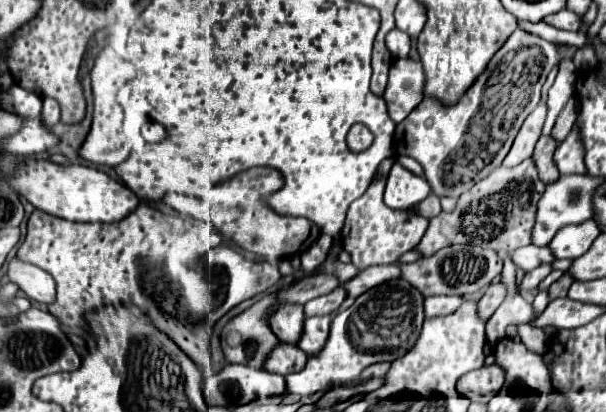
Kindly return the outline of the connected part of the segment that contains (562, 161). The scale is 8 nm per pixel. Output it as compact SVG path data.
M571 130L571 134L565 138L565 142L557 146L553 160L555 160L561 176L587 174L587 168L583 166L583 150L579 150L579 138L575 138L575 130Z

